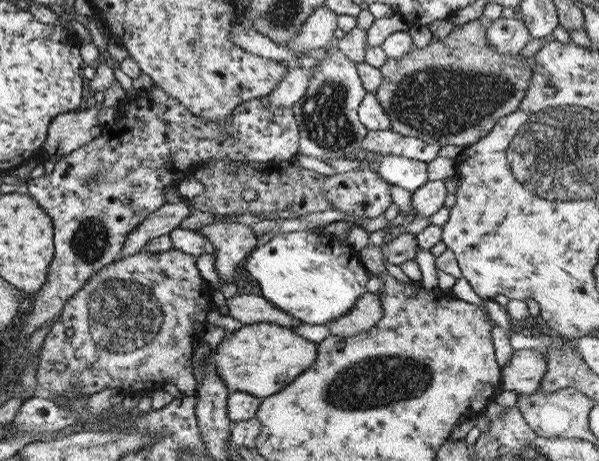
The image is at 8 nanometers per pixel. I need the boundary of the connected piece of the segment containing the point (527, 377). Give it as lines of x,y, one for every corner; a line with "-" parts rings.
537,349
515,350
508,364
501,366
502,389
518,393
537,393
547,373
547,358

